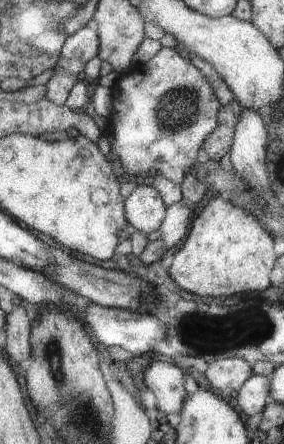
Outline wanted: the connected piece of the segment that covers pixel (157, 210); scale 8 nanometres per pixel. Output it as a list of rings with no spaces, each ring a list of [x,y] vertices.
[[[143,184],[135,186],[135,190],[127,196],[125,208],[127,208],[131,230],[145,232],[153,238],[157,238],[169,210],[159,190]]]

